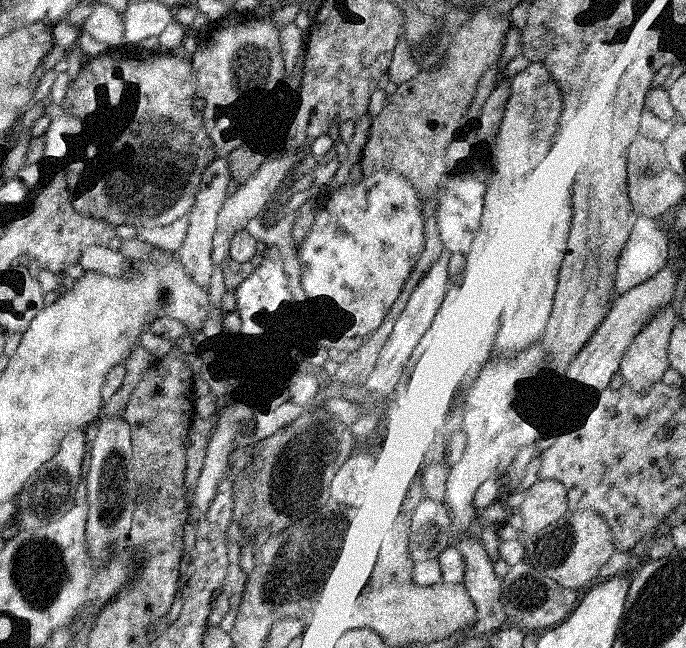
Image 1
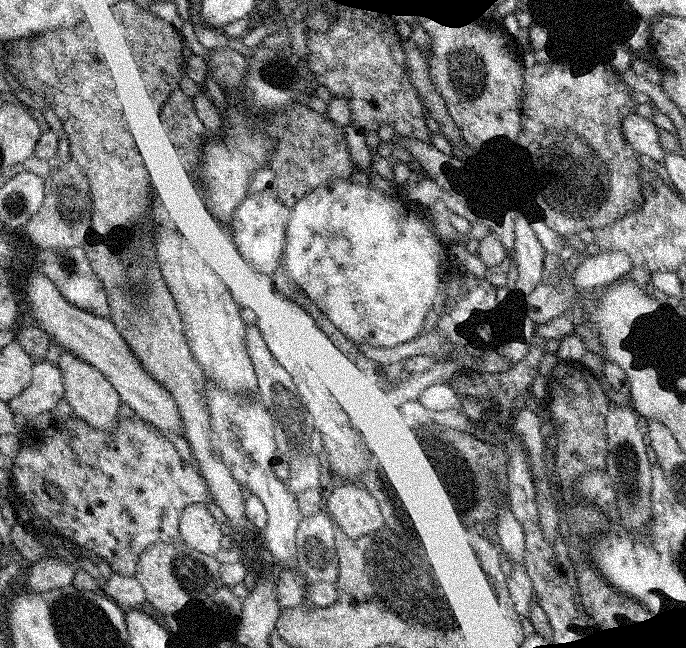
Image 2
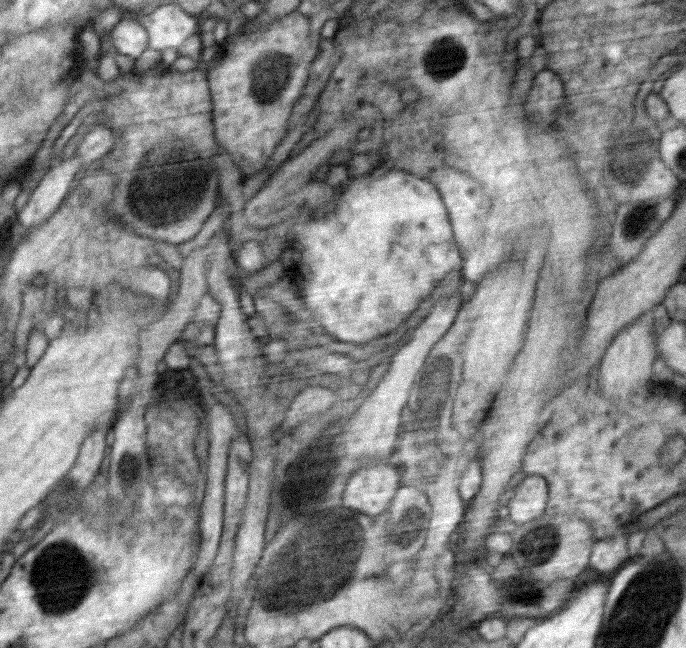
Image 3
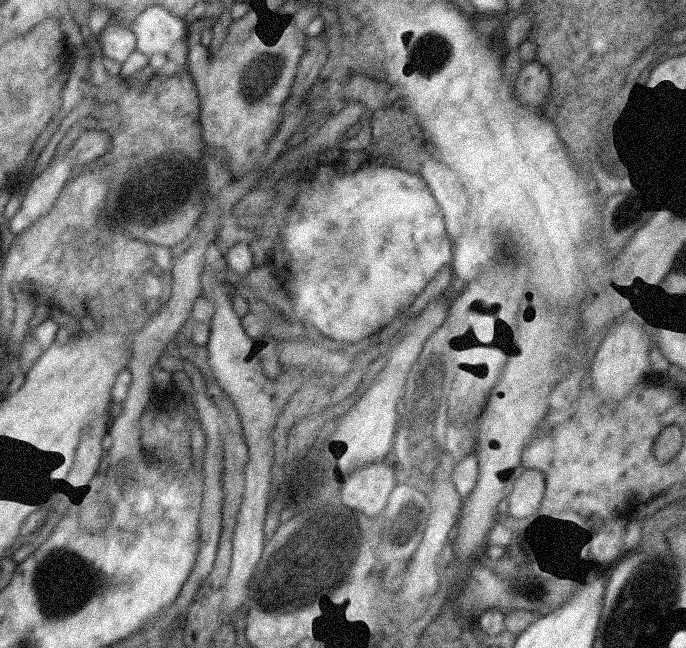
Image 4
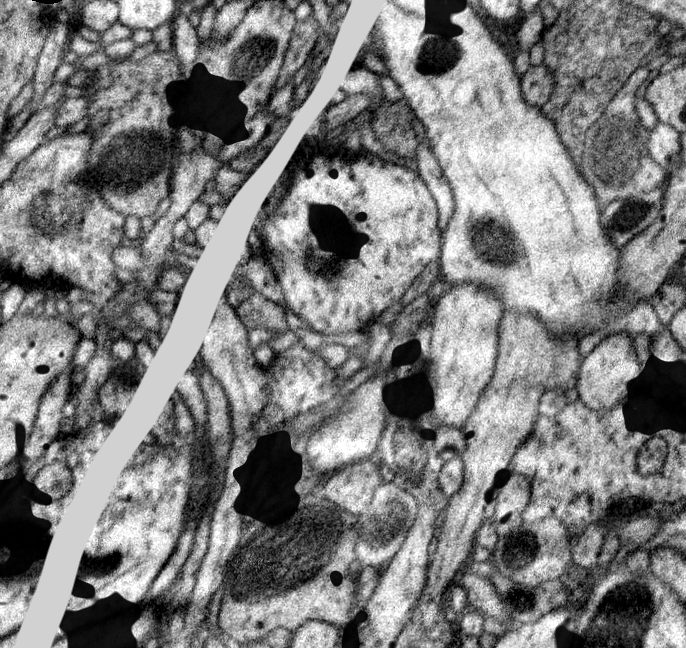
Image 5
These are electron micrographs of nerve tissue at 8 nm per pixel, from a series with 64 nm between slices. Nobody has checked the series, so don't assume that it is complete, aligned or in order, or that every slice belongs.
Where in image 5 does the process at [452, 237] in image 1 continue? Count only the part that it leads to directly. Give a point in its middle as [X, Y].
[428, 168]

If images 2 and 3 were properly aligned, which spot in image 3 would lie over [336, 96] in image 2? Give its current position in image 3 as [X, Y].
[396, 90]

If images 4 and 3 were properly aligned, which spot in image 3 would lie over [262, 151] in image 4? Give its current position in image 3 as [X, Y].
[273, 151]

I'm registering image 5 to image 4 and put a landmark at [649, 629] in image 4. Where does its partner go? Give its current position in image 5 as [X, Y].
[625, 639]

